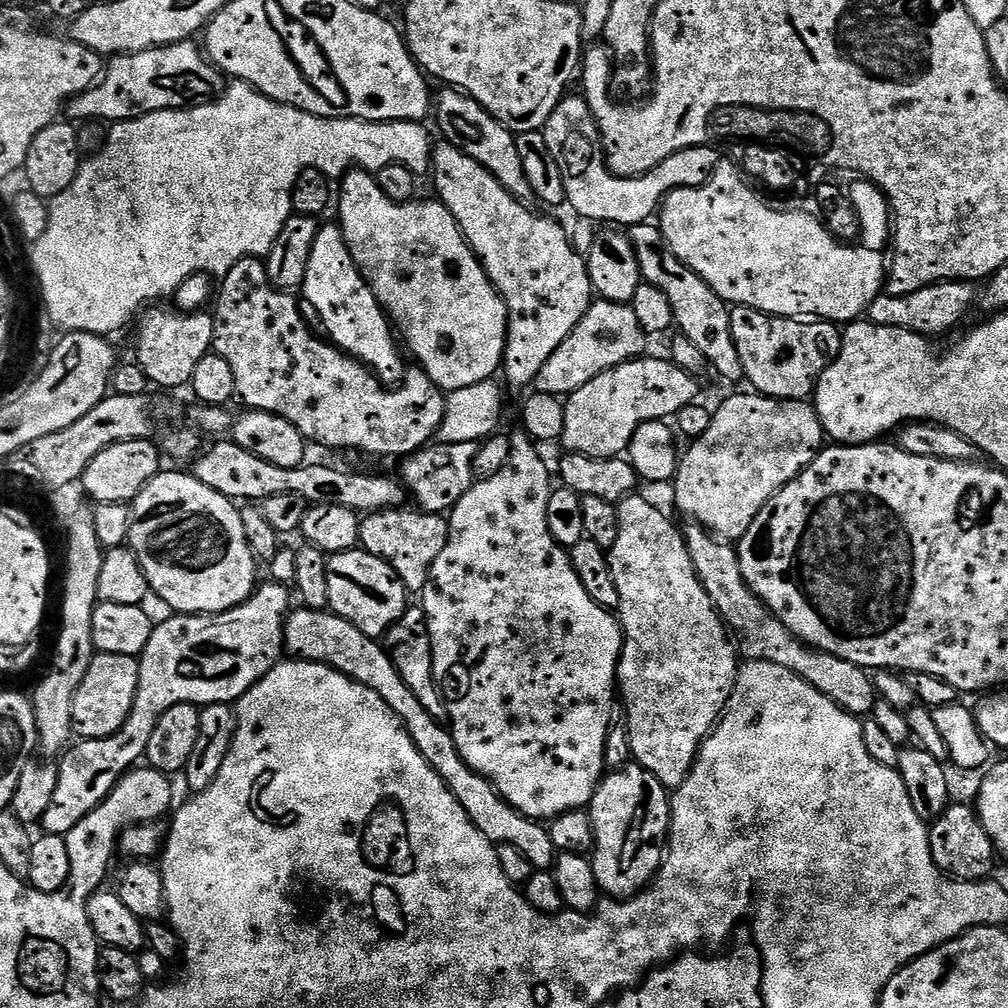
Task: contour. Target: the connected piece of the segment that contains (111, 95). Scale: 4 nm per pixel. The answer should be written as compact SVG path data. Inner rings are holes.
M183 40L177 44L167 44L161 48L151 48L141 52L126 52L113 56L107 61L99 80L82 94L75 96L66 105L66 116L69 121L108 120L119 122L145 116L147 112L161 112L167 108L190 108L197 104L211 104L219 100L226 91L226 77L207 55L199 43Z

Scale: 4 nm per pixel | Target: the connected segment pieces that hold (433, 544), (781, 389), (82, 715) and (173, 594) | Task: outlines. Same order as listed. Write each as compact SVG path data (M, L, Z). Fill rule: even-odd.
M403 507L367 513L360 521L359 547L386 561L409 593L420 594L430 583L434 562L448 541L448 522L443 515L435 512L408 511Z
M736 306L732 313L732 337L738 350L738 358L742 358L744 375L747 383L752 383L761 396L772 396L776 400L808 400L815 393L816 383L822 378L825 370L833 367L840 354L842 332L835 323L813 319L809 322L804 318L791 316L769 316L756 308Z
M101 652L92 657L90 670L86 670L86 678L82 678L82 686L78 686L78 694L74 698L74 718L72 727L77 737L85 740L104 740L114 736L132 713L136 695L140 689L140 661L134 656L122 654L106 654Z
M161 470L131 501L134 519L128 531L127 547L138 558L148 578L148 587L176 614L225 612L247 600L258 587L258 561L250 550L246 530L242 526L240 508L227 496L210 490L195 474Z

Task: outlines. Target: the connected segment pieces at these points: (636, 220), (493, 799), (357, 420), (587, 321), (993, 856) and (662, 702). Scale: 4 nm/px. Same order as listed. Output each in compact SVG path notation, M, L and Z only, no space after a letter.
M565 95L564 99L558 102L554 114L550 114L542 131L546 138L546 146L550 146L550 154L554 154L554 162L558 162L558 170L562 170L562 178L566 186L567 207L572 207L578 215L585 216L588 220L597 220L600 226L646 224L659 213L664 198L669 192L679 188L700 188L703 184L709 184L712 176L720 169L718 150L714 150L710 144L699 144L693 148L678 150L674 154L670 154L670 158L663 160L643 178L616 176L608 169L608 158L604 155L604 143L588 101L584 99L583 95L572 95Z
M300 606L289 611L285 619L284 647L289 657L309 660L315 664L328 664L362 686L377 692L391 706L394 714L403 720L418 750L443 778L446 786L466 810L470 822L474 822L474 826L482 830L486 839L497 846L514 846L522 854L526 854L526 858L530 858L533 869L548 870L555 865L558 853L548 828L543 823L528 819L514 806L507 804L496 787L485 776L479 776L464 761L451 731L431 716L426 706L422 706L422 702L418 702L414 690L406 686L402 674L398 674L394 662L388 656L387 648L379 639L362 634L358 626L331 610Z
M247 256L246 259L240 260L228 273L226 273L218 284L218 295L215 297L216 312L212 316L214 322L214 338L212 339L212 347L222 358L226 358L226 362L230 362L230 370L234 370L234 382L236 383L236 395L239 403L248 405L249 409L258 412L269 412L275 416L281 416L284 420L288 420L295 426L301 434L304 435L305 441L321 444L324 448L357 448L360 452L365 452L368 456L400 456L399 458L407 458L414 452L420 451L439 433L444 415L446 414L446 393L433 380L425 374L424 369L419 366L412 366L405 371L403 380L399 384L388 387L381 384L380 379L369 370L359 360L355 360L353 356L347 352L340 351L335 344L327 339L315 336L308 329L308 324L304 321L304 316L300 313L300 308L296 305L296 300L291 291L275 288L268 277L268 269L263 259Z
M593 299L582 322L578 322L566 342L550 354L550 362L542 366L534 385L535 391L567 398L574 390L586 386L590 378L598 378L598 374L614 366L643 357L648 343L649 337L642 330L642 322L638 322L638 314L634 314L631 304Z
M949 803L948 809L942 814L942 818L931 821L928 830L930 842L930 854L934 862L945 876L954 880L971 882L974 880L986 880L993 875L996 864L998 865L998 853L990 834L986 834L986 826L982 826L980 815L976 813L971 803Z
M633 494L627 496L625 500L619 501L620 529L618 530L618 542L614 542L614 546L610 549L612 577L618 586L618 598L620 599L618 619L620 627L624 629L624 650L620 654L618 692L622 697L622 708L624 704L625 710L628 711L626 735L632 752L632 760L639 764L641 768L645 768L650 774L654 774L654 778L658 778L658 782L662 782L665 788L675 790L686 782L692 772L692 767L696 765L696 756L704 747L704 739L719 724L724 709L728 707L728 699L736 689L736 679L740 677L742 660L738 655L737 645L720 616L719 610L714 606L714 602L710 602L710 594L706 594L706 590L698 578L696 567L688 553L688 544L684 541L683 531L679 527L675 528L646 497L640 495Z

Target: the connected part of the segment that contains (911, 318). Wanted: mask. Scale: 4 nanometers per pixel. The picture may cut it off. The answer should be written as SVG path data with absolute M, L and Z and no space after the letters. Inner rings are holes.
M942 280L931 284L922 290L914 290L914 294L905 296L889 296L881 294L874 298L868 307L866 316L869 321L878 326L894 326L902 332L917 332L929 338L937 338L943 332L948 332L968 311L972 303L977 303L978 288L975 283L966 280Z

